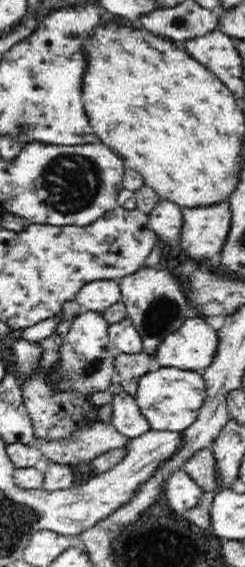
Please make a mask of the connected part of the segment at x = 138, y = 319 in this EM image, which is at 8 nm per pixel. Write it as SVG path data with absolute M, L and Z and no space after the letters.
M143 267L134 274L119 280L121 301L126 306L128 318L141 335L144 352L153 355L166 336L174 333L190 315L189 300L183 294L181 282L167 270L157 267Z

